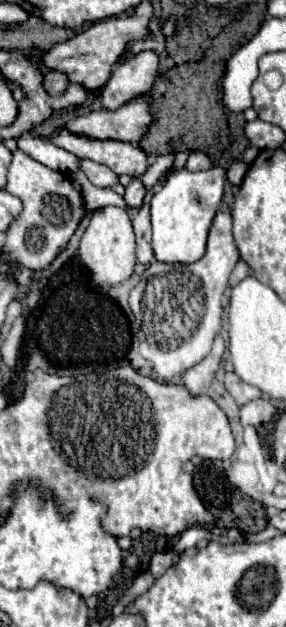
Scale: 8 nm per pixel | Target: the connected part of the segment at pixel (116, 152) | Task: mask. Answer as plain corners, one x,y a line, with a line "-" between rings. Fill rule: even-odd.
64,129
52,137
52,143
74,153
78,159
92,159
96,163
102,163
110,167
116,175
130,175
138,179
146,173
150,165
148,155
134,143
124,143
114,139
106,139
106,141
84,139

